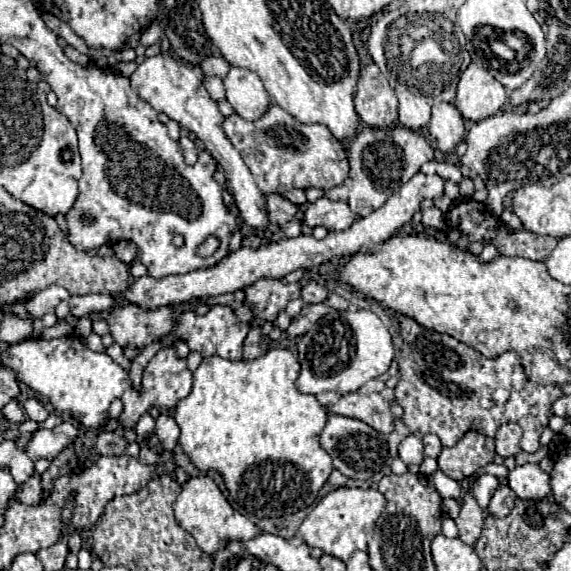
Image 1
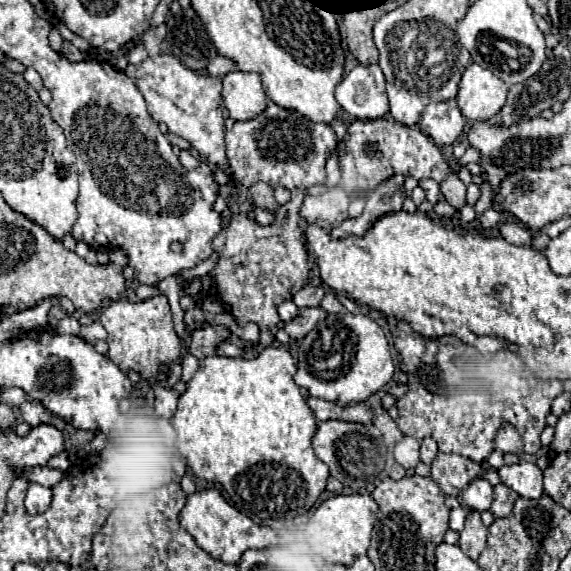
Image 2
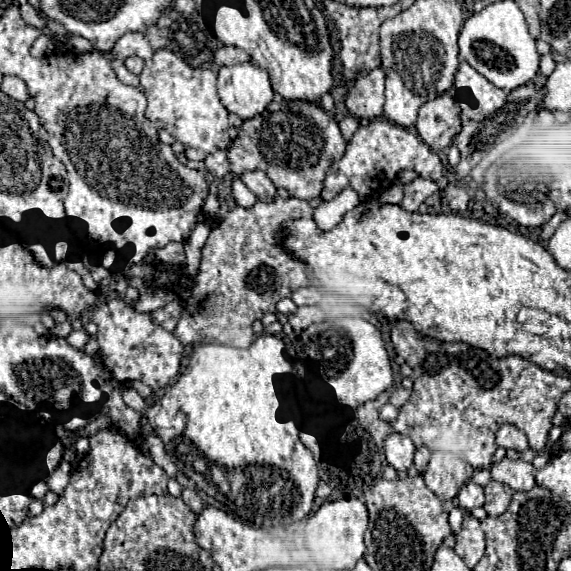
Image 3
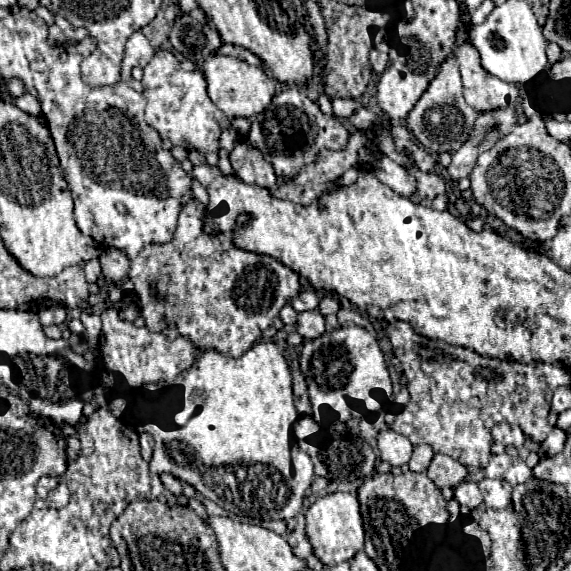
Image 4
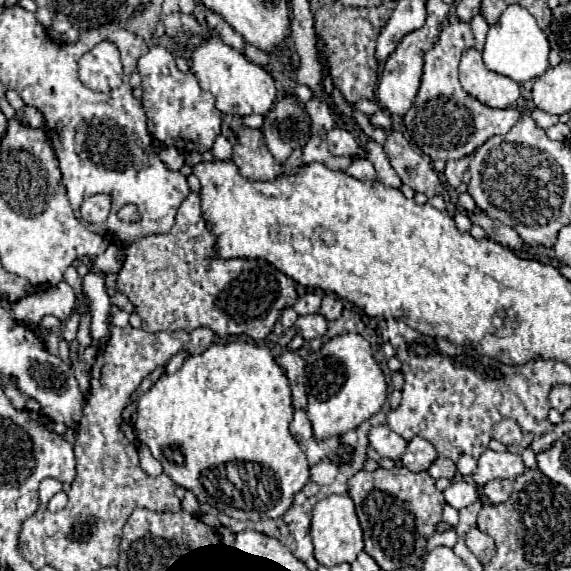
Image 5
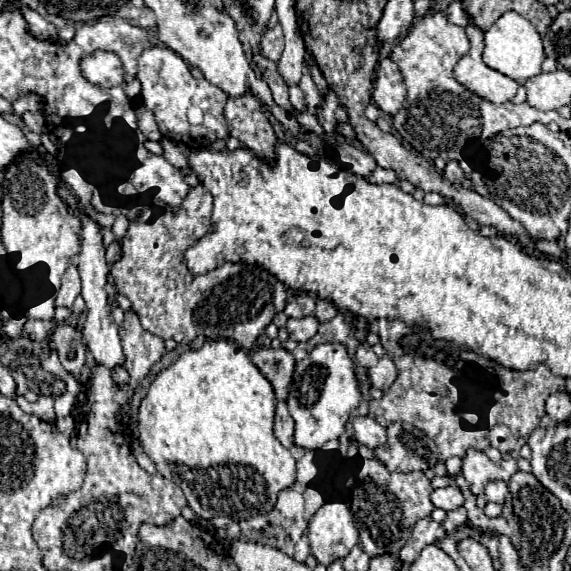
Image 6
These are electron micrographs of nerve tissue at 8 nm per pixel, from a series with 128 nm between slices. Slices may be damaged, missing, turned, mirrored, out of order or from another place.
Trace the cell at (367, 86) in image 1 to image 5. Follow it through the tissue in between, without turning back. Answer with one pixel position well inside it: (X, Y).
(410, 14)

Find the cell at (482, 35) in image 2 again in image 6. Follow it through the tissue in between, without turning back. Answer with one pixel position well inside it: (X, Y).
(515, 49)

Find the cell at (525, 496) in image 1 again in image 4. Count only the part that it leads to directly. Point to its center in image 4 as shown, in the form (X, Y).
(503, 467)

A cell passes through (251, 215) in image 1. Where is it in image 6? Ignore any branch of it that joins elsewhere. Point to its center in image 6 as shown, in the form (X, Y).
(176, 96)

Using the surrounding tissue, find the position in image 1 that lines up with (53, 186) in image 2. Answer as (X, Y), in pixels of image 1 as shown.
(53, 185)

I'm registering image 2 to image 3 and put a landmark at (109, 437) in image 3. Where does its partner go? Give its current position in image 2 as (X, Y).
(108, 435)

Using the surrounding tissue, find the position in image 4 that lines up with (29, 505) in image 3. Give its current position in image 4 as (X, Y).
(25, 502)

